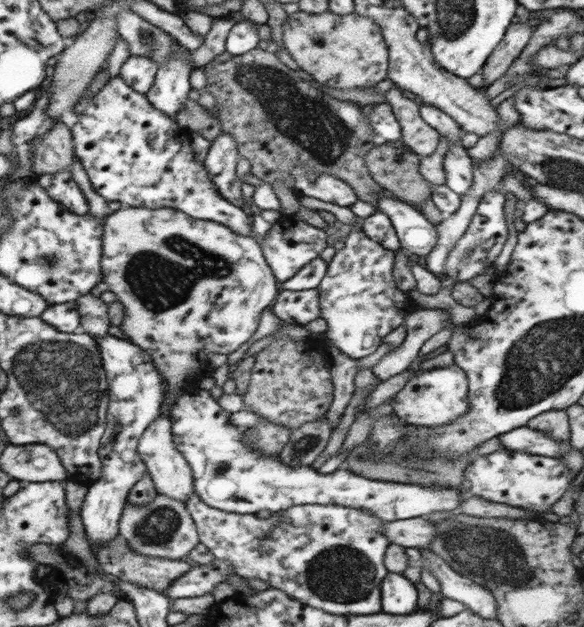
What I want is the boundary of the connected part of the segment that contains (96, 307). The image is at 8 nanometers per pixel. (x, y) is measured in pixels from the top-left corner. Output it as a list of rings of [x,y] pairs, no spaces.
[[[90,293],[80,298],[76,303],[79,314],[79,331],[92,337],[107,336],[110,320],[108,320],[108,305],[100,297],[94,297]]]

